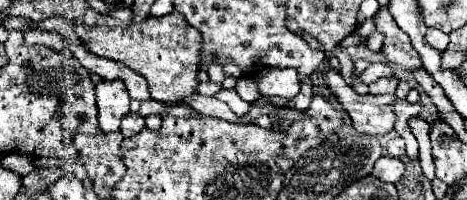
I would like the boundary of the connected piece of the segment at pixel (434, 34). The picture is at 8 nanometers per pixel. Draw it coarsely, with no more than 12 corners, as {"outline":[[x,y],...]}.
{"outline":[[427,29],[427,43],[445,51],[449,35],[439,29]]}

